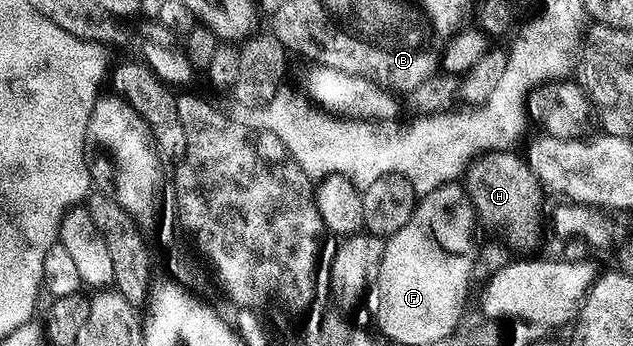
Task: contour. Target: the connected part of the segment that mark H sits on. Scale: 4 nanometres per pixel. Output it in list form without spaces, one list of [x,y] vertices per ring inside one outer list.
[[[488,150],[468,163],[461,179],[475,209],[475,217],[491,230],[496,230],[512,251],[531,250],[539,242],[545,230],[545,191],[537,176],[529,168],[526,157],[515,155],[511,150]]]

